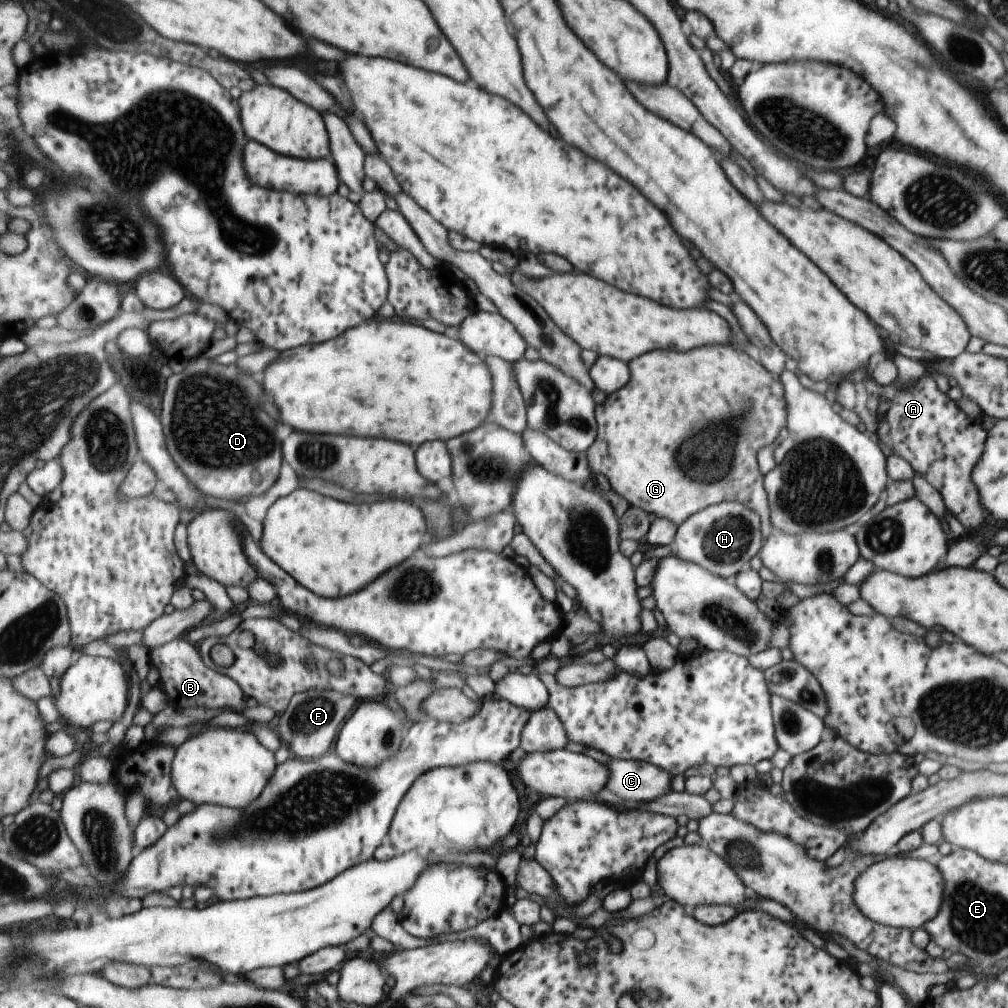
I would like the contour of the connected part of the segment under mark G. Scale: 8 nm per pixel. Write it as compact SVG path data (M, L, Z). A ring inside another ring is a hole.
M729 345L697 347L685 354L655 350L645 356L631 359L631 362L627 363L627 369L627 384L617 392L607 394L606 401L597 405L597 440L585 452L587 464L590 464L592 471L595 474L603 474L609 480L611 489L621 498L625 498L629 506L643 509L646 513L652 512L656 517L673 521L677 526L708 506L737 501L759 514L761 524L765 524L766 538L772 526L770 516L767 516L768 500L765 500L764 484L761 484L764 478L757 470L755 454L759 448L773 444L779 438L781 428L787 423L788 405L781 384L773 380L763 366L759 366L755 360ZM727 424L735 426L735 446L733 428L709 428Z

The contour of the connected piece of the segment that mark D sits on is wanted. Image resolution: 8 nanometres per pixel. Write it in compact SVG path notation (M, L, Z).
M199 356L191 360L180 373L173 373L168 378L164 396L160 419L171 456L204 495L245 503L252 496L271 490L283 477L283 442L277 438L277 422L261 406L265 390L251 373L244 372L236 363L221 365L213 359Z

